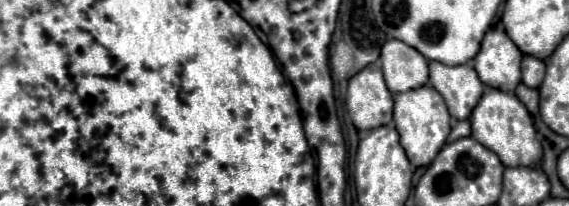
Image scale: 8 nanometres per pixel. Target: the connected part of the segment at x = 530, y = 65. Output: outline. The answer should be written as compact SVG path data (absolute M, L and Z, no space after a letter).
M525 55L523 63L521 63L521 71L523 71L523 83L527 87L539 87L539 83L543 81L543 75L545 75L545 63L541 59Z

